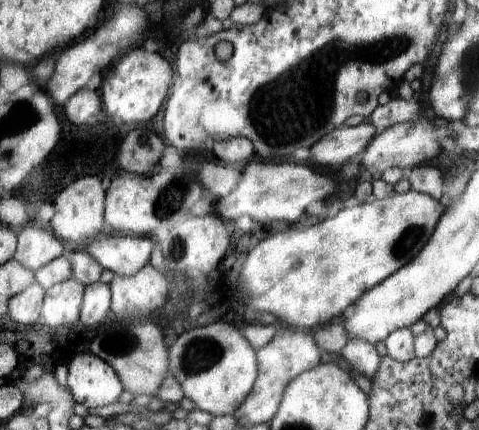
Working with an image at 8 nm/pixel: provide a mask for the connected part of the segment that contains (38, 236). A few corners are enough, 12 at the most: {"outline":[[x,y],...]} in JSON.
{"outline":[[43,227],[19,233],[16,258],[35,273],[68,255]]}

